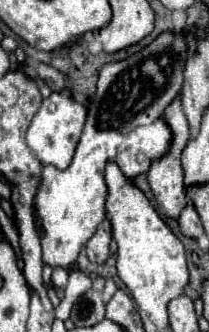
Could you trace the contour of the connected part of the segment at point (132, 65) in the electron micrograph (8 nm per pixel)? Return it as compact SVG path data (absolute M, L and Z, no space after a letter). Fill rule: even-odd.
M162 32L142 52L120 62L110 62L100 70L98 90L92 98L72 164L66 170L44 166L42 182L34 198L36 232L46 266L70 268L80 248L104 220L104 202L108 196L104 166L108 160L114 160L128 178L136 178L140 172L148 172L154 158L168 152L172 132L164 124L162 112L182 88L184 62L184 36L180 32Z

